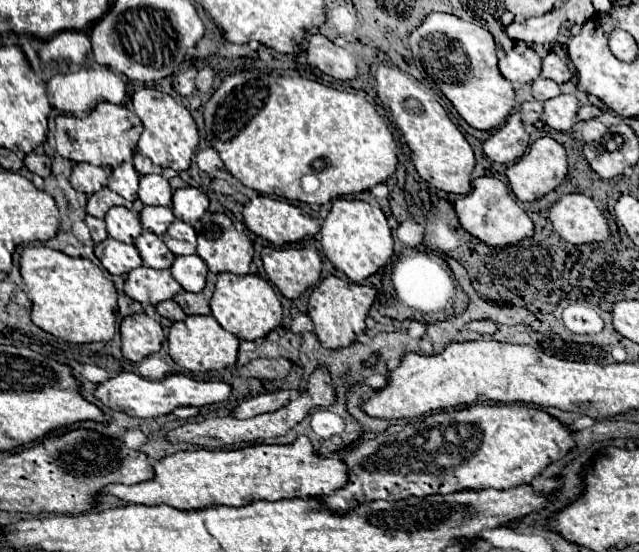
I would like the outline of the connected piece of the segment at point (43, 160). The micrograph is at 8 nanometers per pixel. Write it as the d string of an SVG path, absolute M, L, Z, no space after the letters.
M36 151L28 153L24 157L24 165L34 175L40 175L40 177L48 177L50 175L50 157L46 157L44 153L36 153Z

